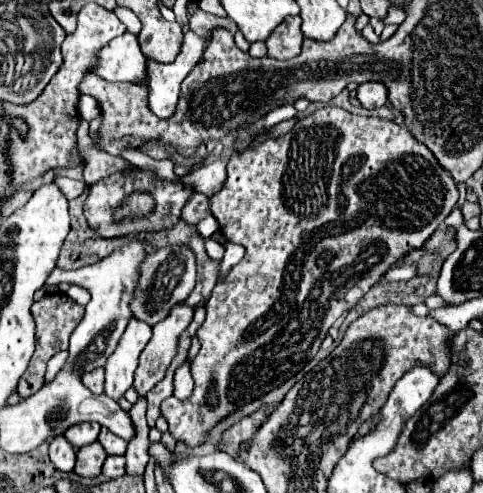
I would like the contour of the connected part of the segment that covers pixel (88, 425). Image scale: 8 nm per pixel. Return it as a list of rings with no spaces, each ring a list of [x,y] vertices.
[[[82,422],[82,424],[76,424],[76,426],[70,426],[64,434],[64,438],[76,448],[80,450],[82,446],[88,446],[92,444],[96,438],[98,438],[98,432],[100,432],[100,426],[96,422]]]

